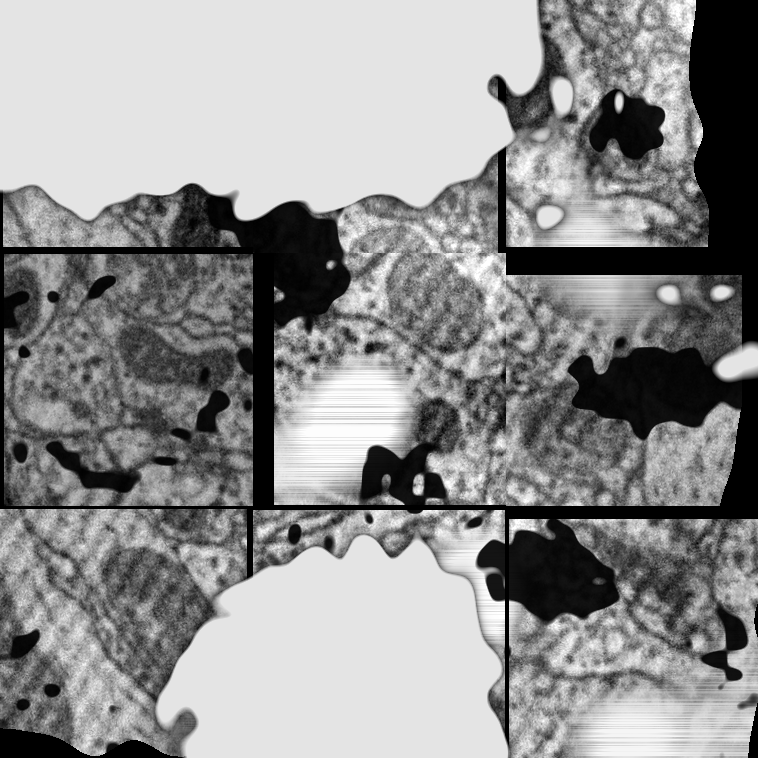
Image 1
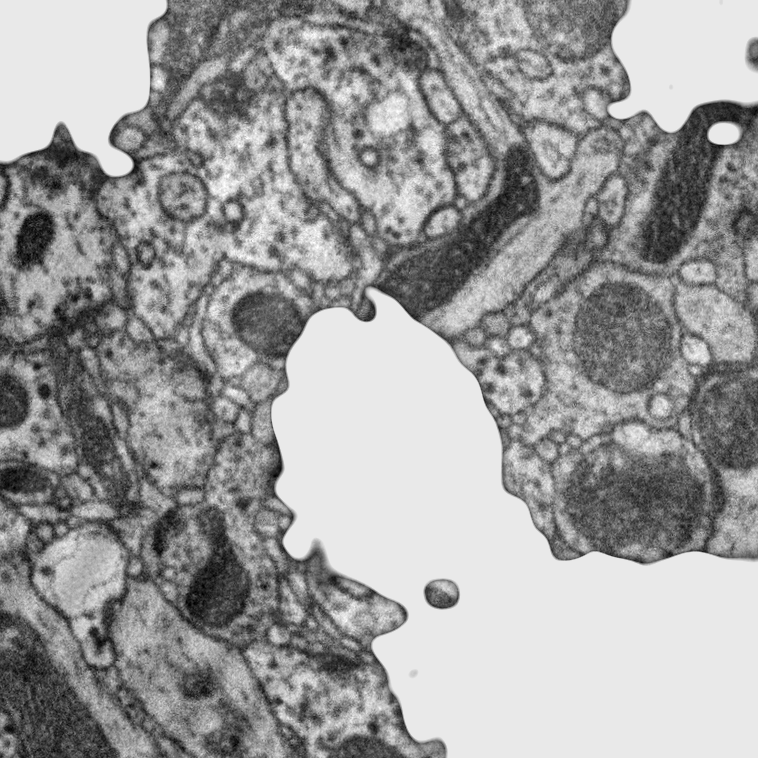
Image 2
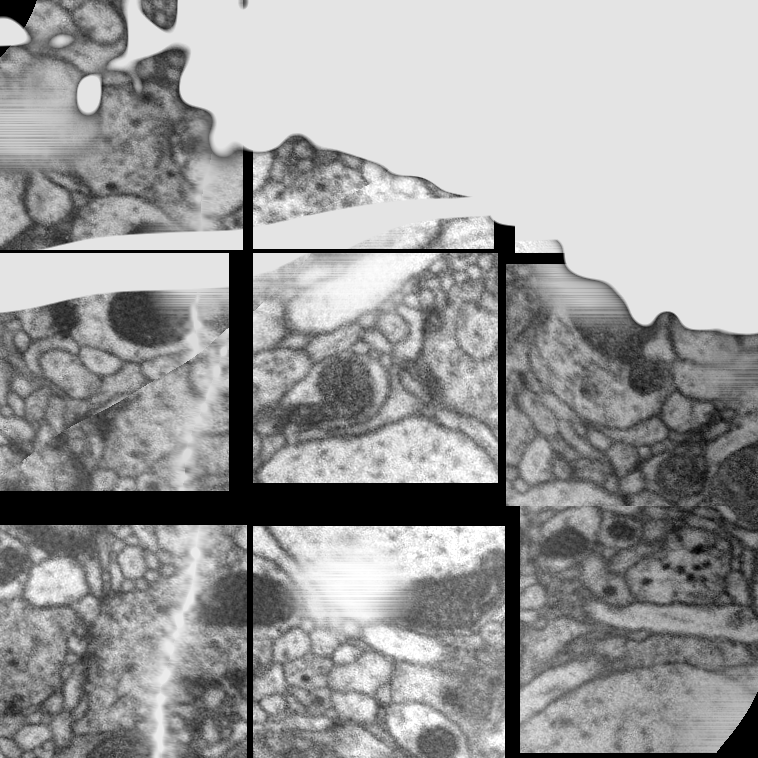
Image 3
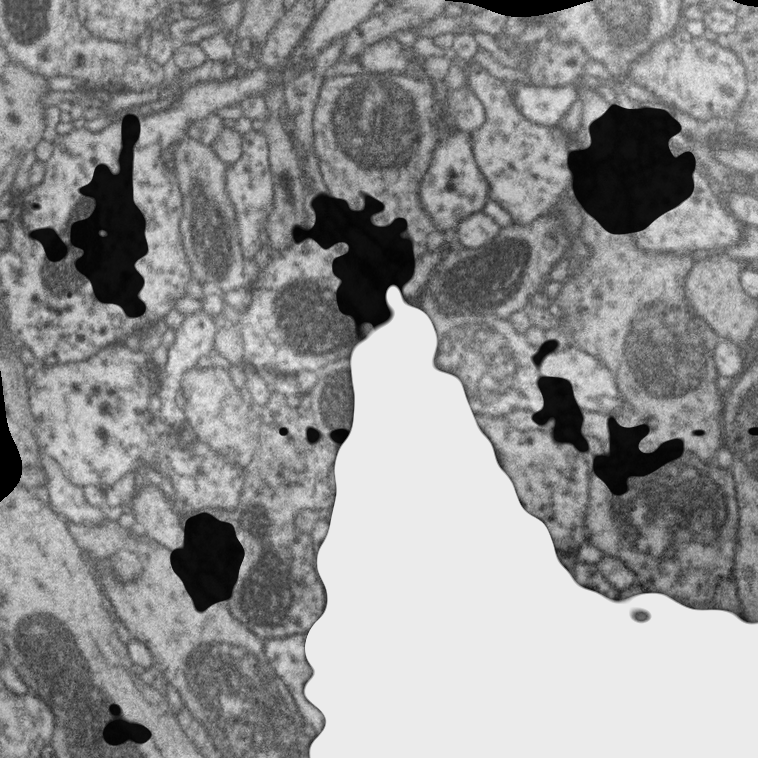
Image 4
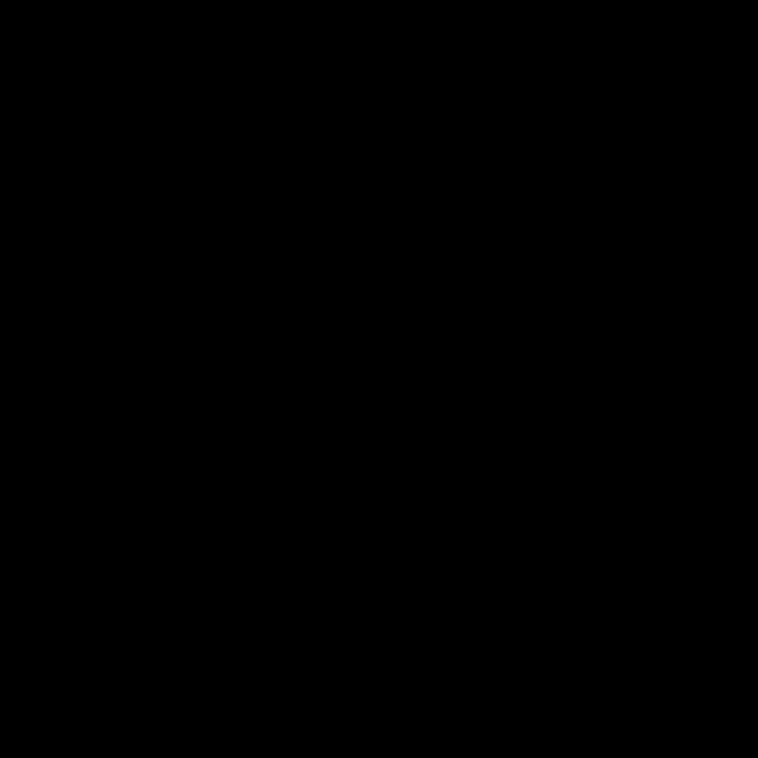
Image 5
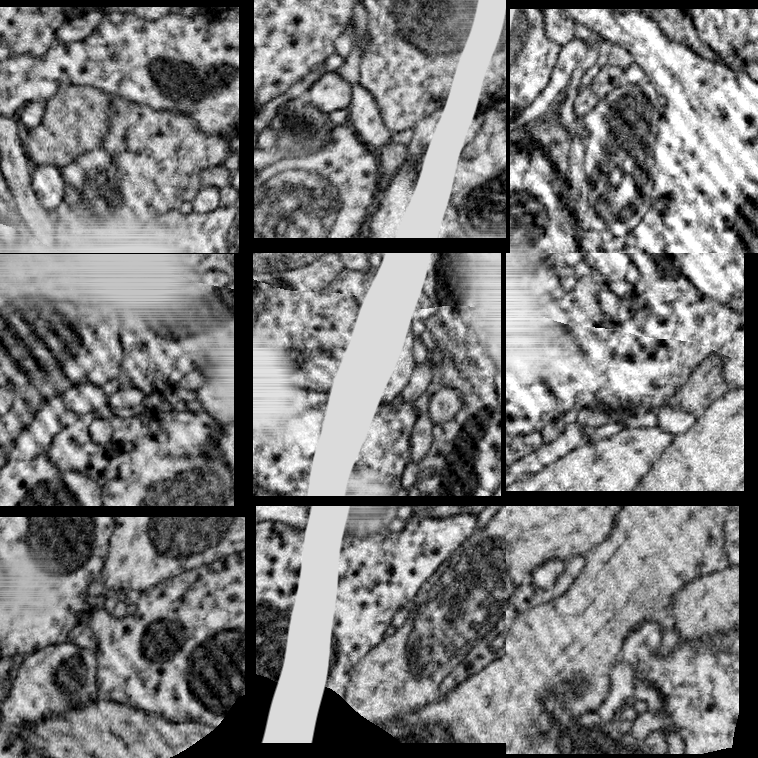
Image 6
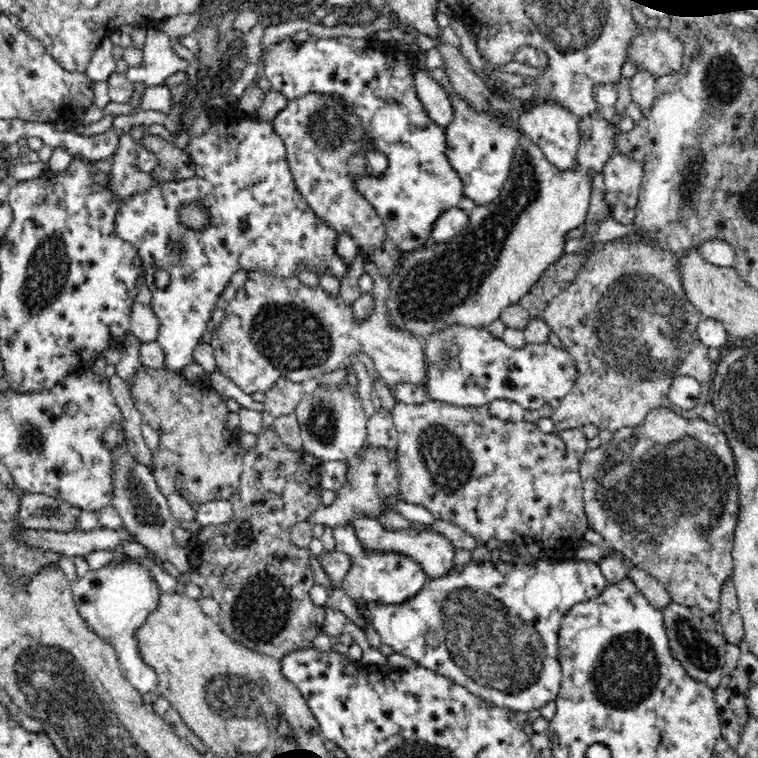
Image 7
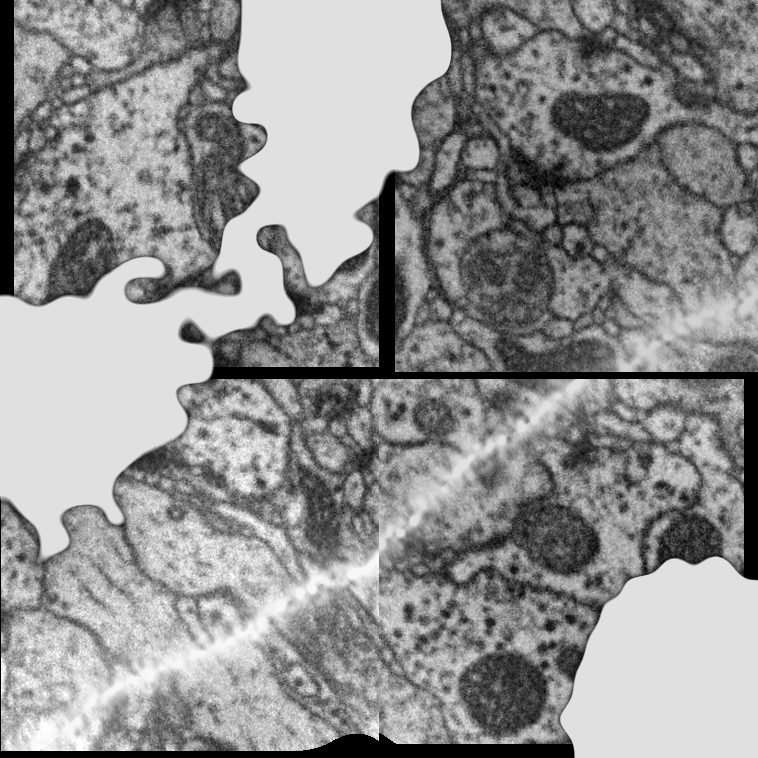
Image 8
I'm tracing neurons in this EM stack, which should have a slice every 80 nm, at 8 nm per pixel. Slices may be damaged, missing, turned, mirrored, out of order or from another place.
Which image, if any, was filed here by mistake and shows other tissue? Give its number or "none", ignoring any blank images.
3

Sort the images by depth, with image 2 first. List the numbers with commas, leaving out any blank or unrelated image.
2, 7, 4, 1, 6, 8

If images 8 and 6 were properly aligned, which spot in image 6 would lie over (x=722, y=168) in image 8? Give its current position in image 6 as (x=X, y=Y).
(x=65, y=126)

